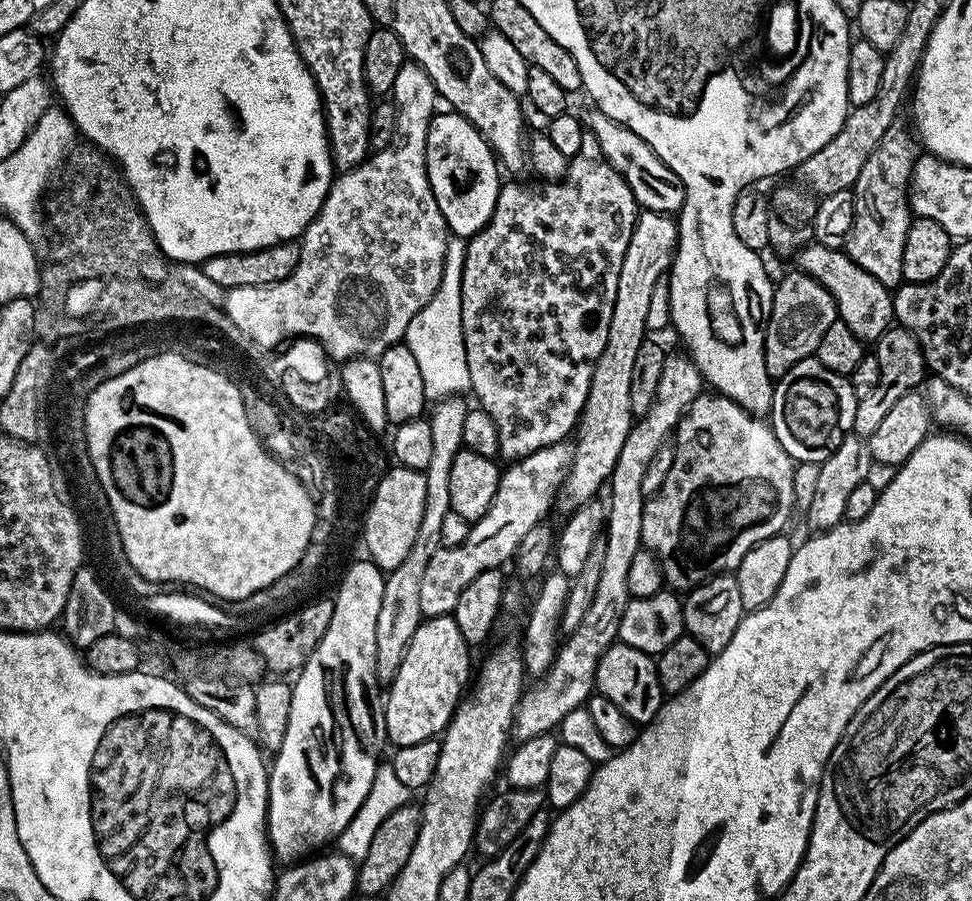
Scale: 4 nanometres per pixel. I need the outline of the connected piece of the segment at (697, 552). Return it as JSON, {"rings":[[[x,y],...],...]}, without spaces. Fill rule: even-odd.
{"rings":[[[715,390],[705,391],[697,396],[696,401],[688,407],[684,417],[676,425],[674,447],[676,449],[674,466],[670,466],[670,474],[666,474],[666,482],[655,496],[649,496],[644,501],[642,544],[660,559],[660,564],[664,567],[664,582],[669,589],[691,590],[711,580],[713,576],[735,573],[742,558],[746,558],[746,554],[750,554],[750,550],[758,546],[758,542],[771,536],[781,535],[785,531],[784,523],[794,516],[794,461],[786,454],[786,450],[782,450],[778,438],[772,433],[771,423],[753,416],[741,404],[736,404],[729,396],[722,396]]]}

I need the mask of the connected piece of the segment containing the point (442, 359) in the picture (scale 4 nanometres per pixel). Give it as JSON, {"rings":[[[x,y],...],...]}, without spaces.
{"rings":[[[449,251],[444,260],[444,280],[434,298],[410,322],[403,343],[414,353],[422,370],[422,383],[426,385],[429,401],[435,402],[449,396],[460,396],[470,388],[470,370],[466,366],[466,350],[462,334],[462,266],[464,253]]]}

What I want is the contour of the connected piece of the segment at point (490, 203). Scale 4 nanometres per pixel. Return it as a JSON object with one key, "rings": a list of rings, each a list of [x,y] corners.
{"rings":[[[448,110],[445,113],[444,128],[429,128],[426,138],[430,190],[434,190],[438,210],[442,210],[442,218],[446,218],[449,233],[453,237],[470,238],[474,233],[481,232],[492,217],[502,187],[501,169],[484,135],[459,112]]]}

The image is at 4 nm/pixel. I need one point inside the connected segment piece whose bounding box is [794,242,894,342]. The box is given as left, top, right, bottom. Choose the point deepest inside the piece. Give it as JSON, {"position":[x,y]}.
{"position":[863,303]}

